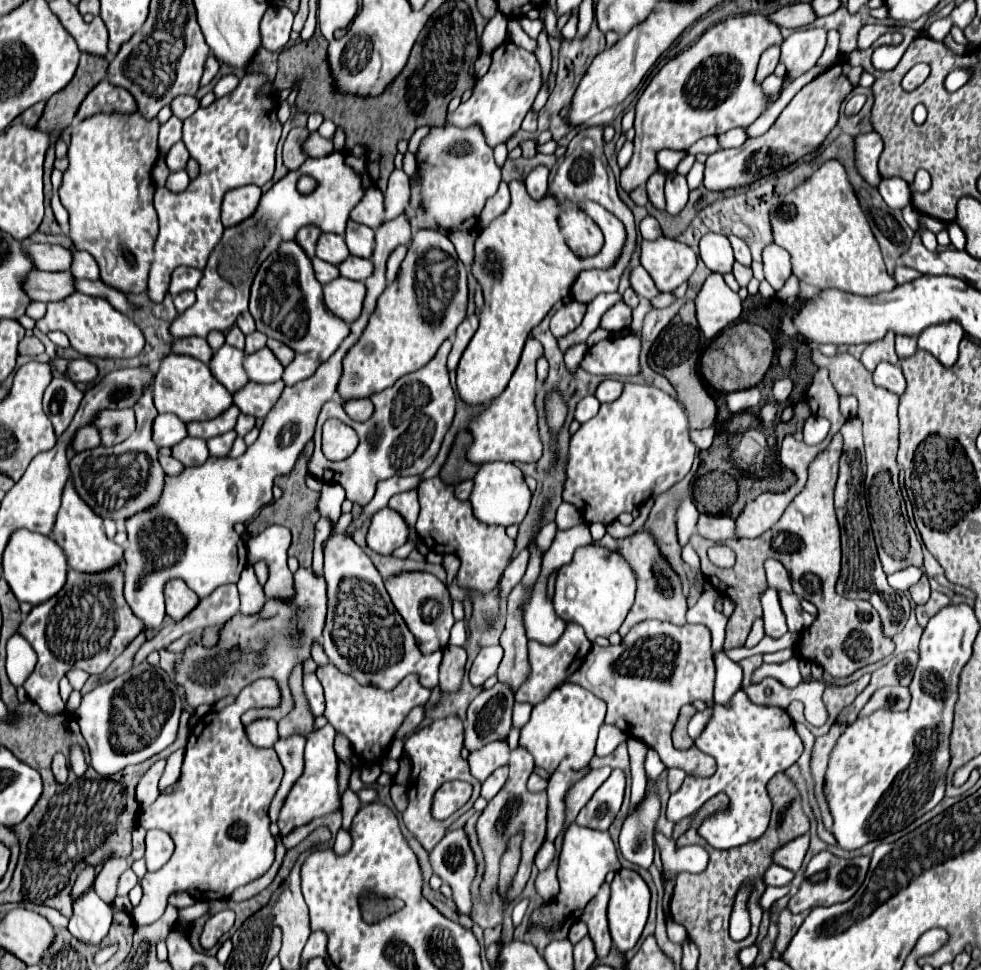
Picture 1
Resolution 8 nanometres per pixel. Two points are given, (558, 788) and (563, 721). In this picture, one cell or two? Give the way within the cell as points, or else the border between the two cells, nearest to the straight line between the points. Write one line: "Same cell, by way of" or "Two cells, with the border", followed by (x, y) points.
Two cells, with the border (552, 774), (559, 767), (559, 764), (562, 762), (567, 762), (568, 765), (572, 768), (572, 771), (580, 771), (584, 767), (593, 764)

